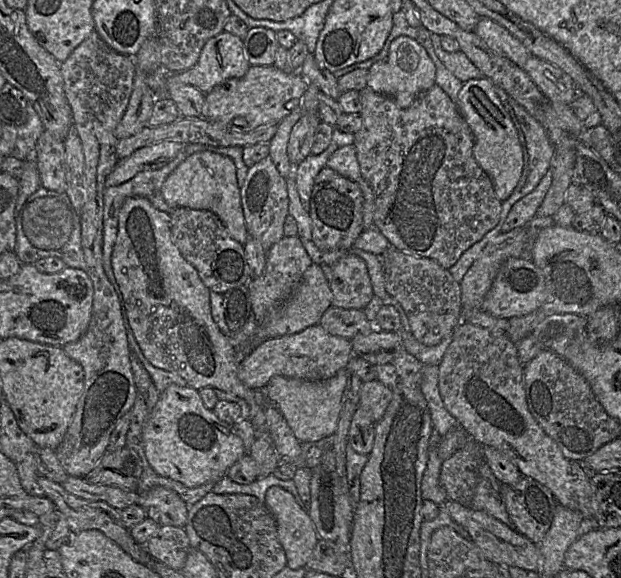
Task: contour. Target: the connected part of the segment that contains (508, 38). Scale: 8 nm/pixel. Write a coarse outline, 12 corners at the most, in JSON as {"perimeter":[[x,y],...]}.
{"perimeter":[[480,17],[474,32],[496,54],[523,68],[531,56],[506,28]]}

